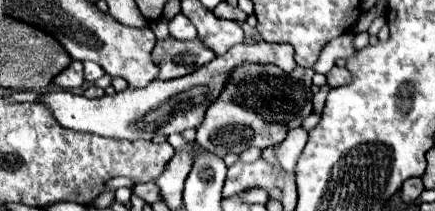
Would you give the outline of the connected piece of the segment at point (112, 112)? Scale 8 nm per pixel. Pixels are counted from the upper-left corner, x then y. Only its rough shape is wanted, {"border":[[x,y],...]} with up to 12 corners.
{"border":[[233,45],[191,75],[37,101],[65,129],[129,141],[197,129],[245,63],[297,67],[289,45]]}

